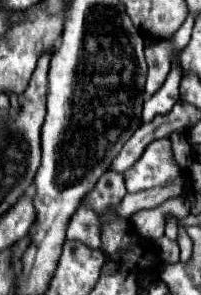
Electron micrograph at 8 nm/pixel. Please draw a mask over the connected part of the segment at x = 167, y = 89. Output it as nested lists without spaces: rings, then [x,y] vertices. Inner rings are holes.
[[[173,56],[171,72],[169,72],[165,84],[143,104],[143,122],[149,122],[151,118],[155,118],[157,115],[167,114],[167,112],[173,108],[173,104],[179,100],[179,82],[181,82],[181,70],[179,70],[179,66],[175,64],[175,56]]]

